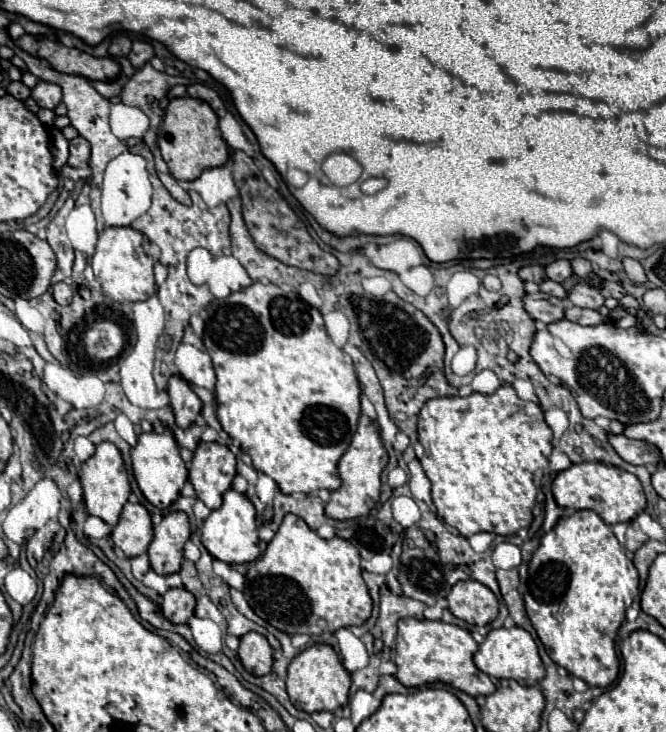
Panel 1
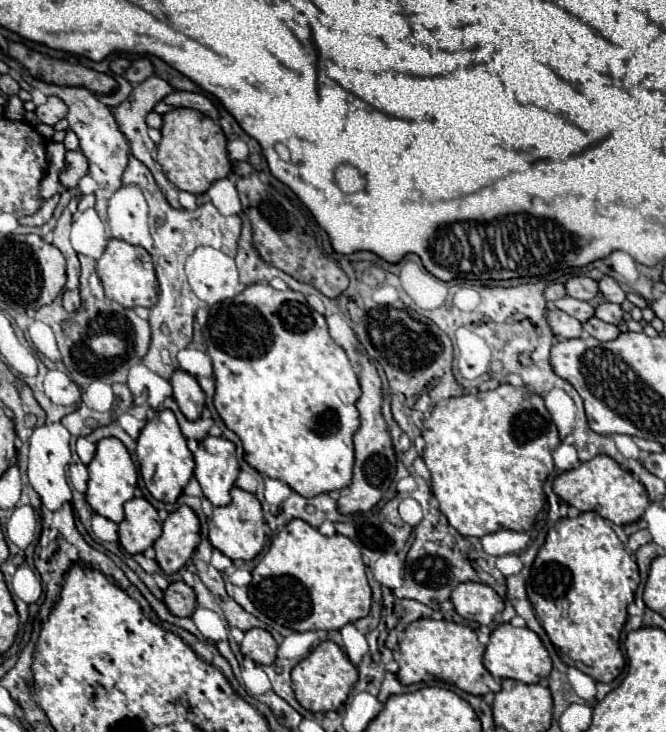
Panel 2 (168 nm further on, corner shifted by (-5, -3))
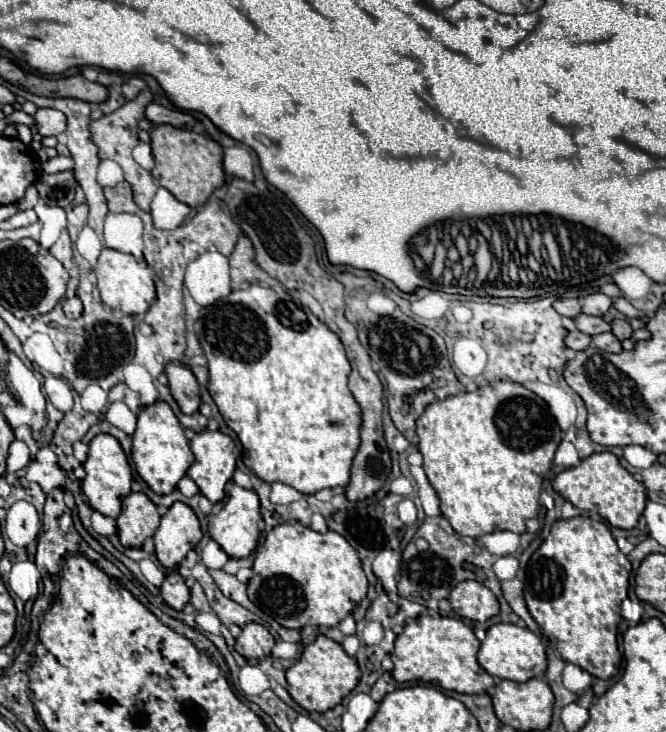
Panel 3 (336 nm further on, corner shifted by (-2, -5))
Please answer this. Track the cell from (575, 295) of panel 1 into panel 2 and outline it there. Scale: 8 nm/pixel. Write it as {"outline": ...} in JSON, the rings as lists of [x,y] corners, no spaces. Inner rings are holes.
{"outline":[[[601,302],[597,308],[595,308],[595,316],[603,322],[611,322],[611,324],[617,324],[621,318],[623,318],[623,310],[619,304],[611,304],[611,302]]]}

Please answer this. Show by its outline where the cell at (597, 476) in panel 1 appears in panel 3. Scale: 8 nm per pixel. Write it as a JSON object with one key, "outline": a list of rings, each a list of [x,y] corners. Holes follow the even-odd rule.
{"outline":[[[598,452],[582,460],[582,464],[562,470],[554,482],[554,490],[562,494],[568,502],[572,502],[576,508],[590,512],[596,516],[596,512],[616,528],[636,528],[638,518],[644,512],[646,506],[646,488],[642,482],[638,482],[620,462],[612,452]]]}

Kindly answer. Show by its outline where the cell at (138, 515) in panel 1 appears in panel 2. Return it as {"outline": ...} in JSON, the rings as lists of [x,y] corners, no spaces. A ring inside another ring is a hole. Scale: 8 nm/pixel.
{"outline":[[[145,498],[125,502],[125,520],[119,524],[119,544],[129,554],[141,554],[161,536],[157,510]]]}

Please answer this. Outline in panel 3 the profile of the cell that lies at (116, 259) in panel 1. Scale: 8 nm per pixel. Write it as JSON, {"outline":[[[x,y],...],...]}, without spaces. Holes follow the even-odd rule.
{"outline":[[[104,248],[92,270],[94,270],[96,280],[98,280],[96,286],[100,290],[102,302],[110,308],[116,308],[124,314],[144,314],[150,308],[150,304],[156,300],[154,270],[146,264],[144,258],[136,258],[132,254]]]}

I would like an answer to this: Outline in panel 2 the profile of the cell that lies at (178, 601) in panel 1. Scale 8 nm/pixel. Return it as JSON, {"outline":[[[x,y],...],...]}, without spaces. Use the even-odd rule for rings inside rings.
{"outline":[[[173,582],[165,590],[165,604],[173,616],[191,616],[197,608],[195,592],[185,582]]]}

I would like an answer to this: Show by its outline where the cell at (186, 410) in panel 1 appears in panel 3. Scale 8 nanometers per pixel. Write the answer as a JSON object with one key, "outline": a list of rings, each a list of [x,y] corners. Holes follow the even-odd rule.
{"outline":[[[170,362],[166,366],[166,376],[168,376],[170,392],[178,402],[180,410],[184,414],[194,414],[200,406],[200,392],[198,392],[198,382],[192,370],[186,364]]]}

